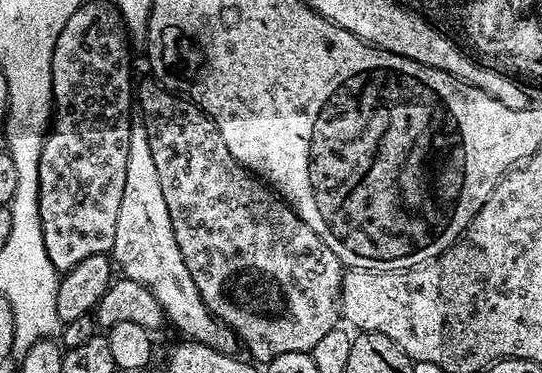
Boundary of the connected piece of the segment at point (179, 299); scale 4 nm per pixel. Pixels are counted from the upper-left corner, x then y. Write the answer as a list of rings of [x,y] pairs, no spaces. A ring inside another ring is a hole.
[[[150,146],[127,148],[126,181],[118,208],[117,231],[110,251],[113,261],[125,277],[152,292],[169,325],[181,330],[185,339],[201,342],[223,354],[233,353],[238,346],[236,334],[206,308],[194,284],[194,276],[190,276],[186,260],[182,260],[169,209],[163,199],[158,168],[155,167],[154,156],[148,154],[149,150]]]

